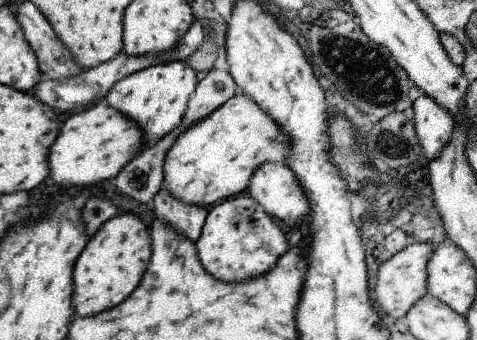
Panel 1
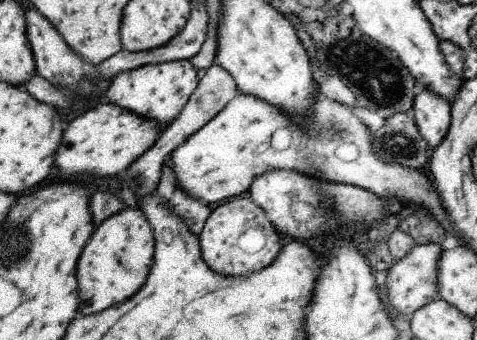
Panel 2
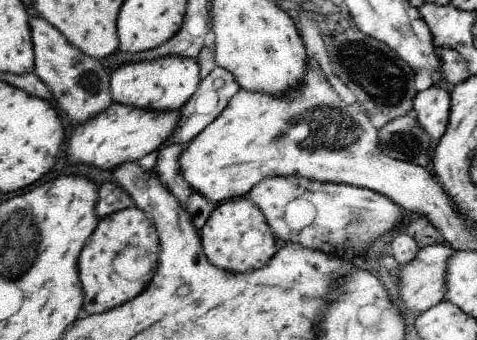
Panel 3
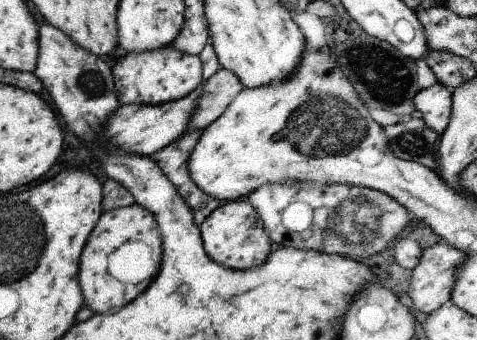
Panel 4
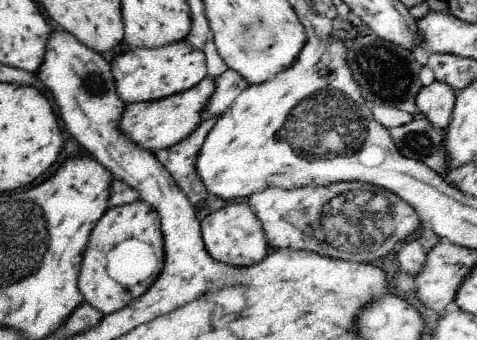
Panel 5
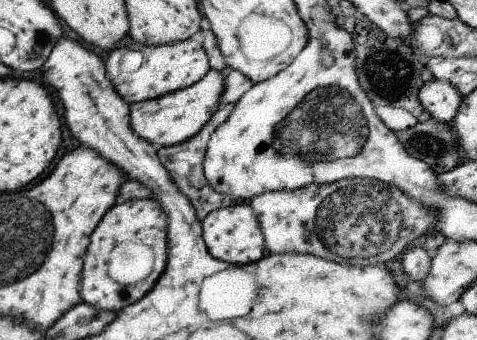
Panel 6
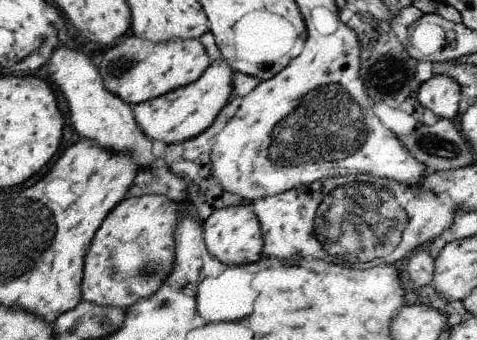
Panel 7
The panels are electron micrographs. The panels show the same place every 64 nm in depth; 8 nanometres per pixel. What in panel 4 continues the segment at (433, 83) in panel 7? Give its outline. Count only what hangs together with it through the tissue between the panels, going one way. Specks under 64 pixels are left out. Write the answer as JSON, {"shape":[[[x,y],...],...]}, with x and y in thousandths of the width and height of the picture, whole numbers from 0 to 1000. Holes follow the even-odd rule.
{"shape":[[[908,247],[904,259],[874,271],[866,288],[866,312],[870,312],[870,341],[883,347],[895,382],[904,382],[912,400],[937,388],[950,318],[950,282],[941,259]]]}

